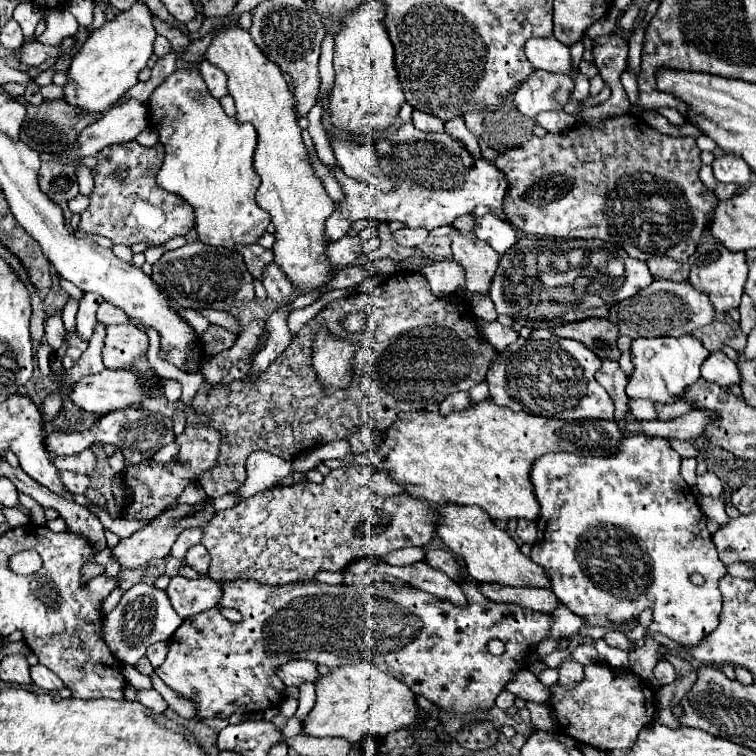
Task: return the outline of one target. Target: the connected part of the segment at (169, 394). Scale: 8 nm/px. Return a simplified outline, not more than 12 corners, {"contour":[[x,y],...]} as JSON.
{"contour":[[173,379],[163,381],[167,399],[180,399],[181,385]]}

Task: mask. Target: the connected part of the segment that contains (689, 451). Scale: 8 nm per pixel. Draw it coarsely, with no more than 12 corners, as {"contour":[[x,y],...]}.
{"contour":[[669,440],[681,458],[695,458],[699,452],[689,442]]}

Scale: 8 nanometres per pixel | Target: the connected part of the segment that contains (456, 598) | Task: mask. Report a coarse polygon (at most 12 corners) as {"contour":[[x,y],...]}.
{"contour":[[383,566],[409,586],[455,606],[465,606],[465,592],[443,572],[411,566]]}

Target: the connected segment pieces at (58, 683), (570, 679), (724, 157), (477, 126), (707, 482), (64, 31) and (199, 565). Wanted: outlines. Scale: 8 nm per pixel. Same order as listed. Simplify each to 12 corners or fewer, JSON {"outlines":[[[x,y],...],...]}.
{"outlines":[[[41,664],[31,666],[30,676],[41,690],[65,688],[57,674]],[[571,656],[557,666],[559,684],[573,688],[583,678],[583,666]],[[719,154],[713,172],[719,182],[745,186],[751,178],[741,156]],[[475,108],[463,114],[465,126],[481,136],[483,110]],[[713,472],[697,476],[697,488],[703,496],[719,498],[721,480]],[[67,8],[47,10],[46,30],[37,40],[59,45],[74,36],[77,20]],[[203,544],[187,550],[185,562],[205,574],[209,552]]]}

